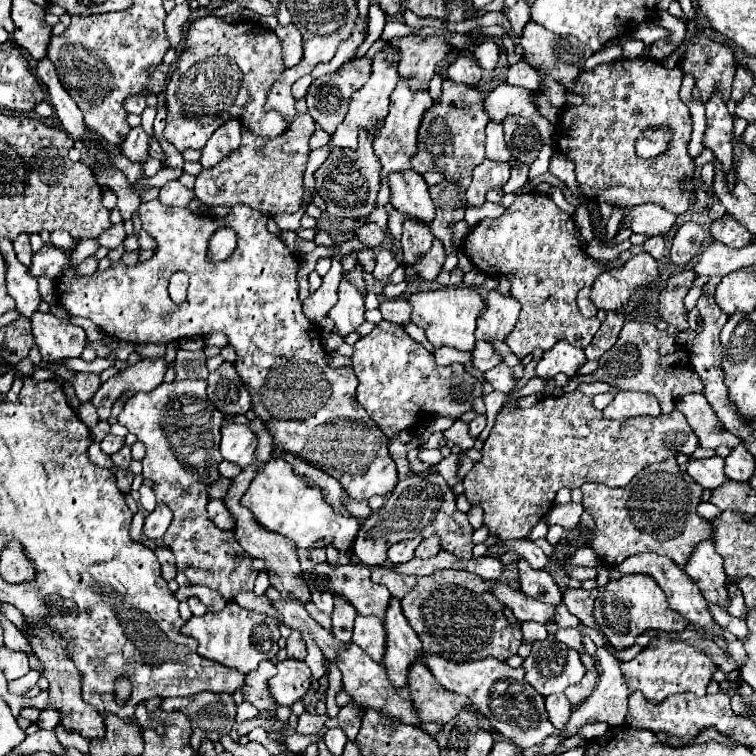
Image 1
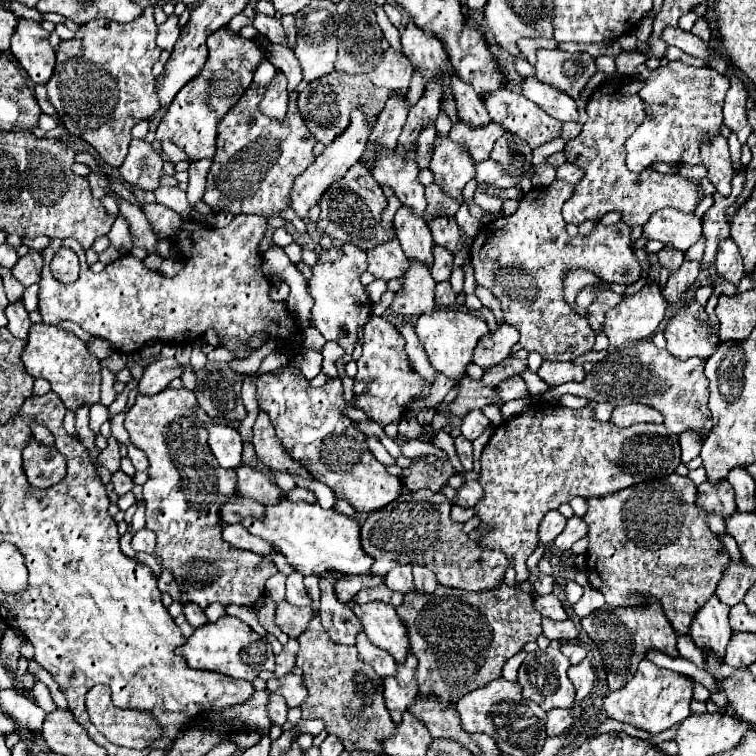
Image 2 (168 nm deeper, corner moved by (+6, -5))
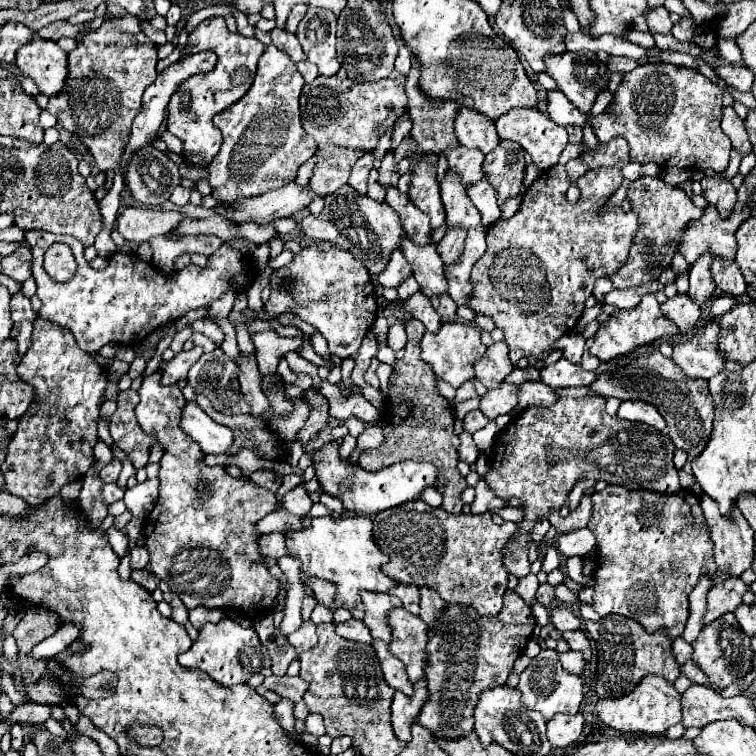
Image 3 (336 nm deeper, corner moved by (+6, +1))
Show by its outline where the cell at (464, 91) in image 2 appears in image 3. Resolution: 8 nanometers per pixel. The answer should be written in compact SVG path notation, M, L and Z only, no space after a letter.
M459 109L455 119L455 135L463 147L477 147L483 155L499 145L499 135L489 119L483 119L475 109Z

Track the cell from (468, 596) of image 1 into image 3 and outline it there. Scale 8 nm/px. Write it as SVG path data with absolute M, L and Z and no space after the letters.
M515 591L505 593L503 609L497 617L477 617L473 609L447 605L441 615L441 629L429 633L427 643L427 687L431 699L423 707L417 723L439 739L461 739L473 731L473 711L481 691L505 685L515 659L533 635L535 617Z

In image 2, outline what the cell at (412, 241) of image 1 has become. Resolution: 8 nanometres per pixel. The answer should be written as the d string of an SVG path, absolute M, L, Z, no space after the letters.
M409 259L409 267L399 277L401 289L395 293L395 299L389 306L387 315L423 315L435 307L435 281L425 263Z

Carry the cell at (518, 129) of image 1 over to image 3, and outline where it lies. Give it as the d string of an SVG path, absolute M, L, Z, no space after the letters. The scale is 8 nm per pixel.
M501 141L501 145L485 157L483 173L497 191L499 203L515 197L525 175L525 151L513 141Z

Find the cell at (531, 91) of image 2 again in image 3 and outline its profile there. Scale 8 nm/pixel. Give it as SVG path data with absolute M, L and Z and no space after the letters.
M549 91L549 117L557 123L557 125L579 125L583 127L587 123L587 117L577 113L577 109L573 109L573 103L569 99L563 97L561 91Z

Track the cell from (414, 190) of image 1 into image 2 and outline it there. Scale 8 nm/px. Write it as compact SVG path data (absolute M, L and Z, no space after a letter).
M399 207L393 223L405 255L429 265L433 261L433 255L431 255L433 239L431 239L427 221L423 217L417 217L411 207Z

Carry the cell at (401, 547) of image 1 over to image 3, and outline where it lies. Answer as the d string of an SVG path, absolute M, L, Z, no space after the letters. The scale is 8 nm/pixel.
M397 585L389 591L391 595L399 597L403 601L403 607L413 613L413 615L419 615L419 589L417 587L405 587L405 585Z

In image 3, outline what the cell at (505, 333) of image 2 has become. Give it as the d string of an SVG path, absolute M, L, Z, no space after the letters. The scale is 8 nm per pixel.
M493 343L485 355L481 357L481 361L475 365L475 377L487 387L487 389L495 389L499 387L505 377L513 371L513 363L507 357L507 345L501 343Z

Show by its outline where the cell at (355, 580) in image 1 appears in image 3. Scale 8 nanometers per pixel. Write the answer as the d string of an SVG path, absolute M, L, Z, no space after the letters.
M401 607L393 609L389 623L393 629L393 641L389 643L391 653L405 663L411 683L423 679L427 663L427 625Z

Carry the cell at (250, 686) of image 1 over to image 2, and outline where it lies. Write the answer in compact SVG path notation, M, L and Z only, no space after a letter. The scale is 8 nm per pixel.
M269 693L267 713L269 713L269 719L271 719L273 725L283 725L287 721L285 699L281 699L281 695L277 695L277 693Z

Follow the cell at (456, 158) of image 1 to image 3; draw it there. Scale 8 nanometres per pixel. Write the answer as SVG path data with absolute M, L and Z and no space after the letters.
M455 173L445 175L441 183L441 201L445 207L445 223L447 227L463 227L471 229L481 223L481 215L473 209L469 197L465 197L467 189L461 189L461 181L457 181Z

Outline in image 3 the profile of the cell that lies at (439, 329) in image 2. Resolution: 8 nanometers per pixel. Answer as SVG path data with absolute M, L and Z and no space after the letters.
M443 323L439 333L435 333L435 335L425 333L423 335L421 359L427 365L431 365L435 377L439 377L439 379L447 381L449 385L453 385L455 389L459 389L465 381L475 377L473 365L481 359L485 349L487 347L481 343L481 329L477 325L469 325L469 323Z

